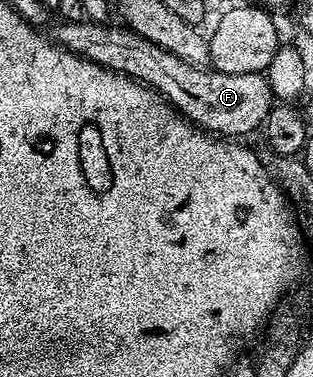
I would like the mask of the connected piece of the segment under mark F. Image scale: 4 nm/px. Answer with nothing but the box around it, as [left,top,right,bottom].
[51,20,275,139]

